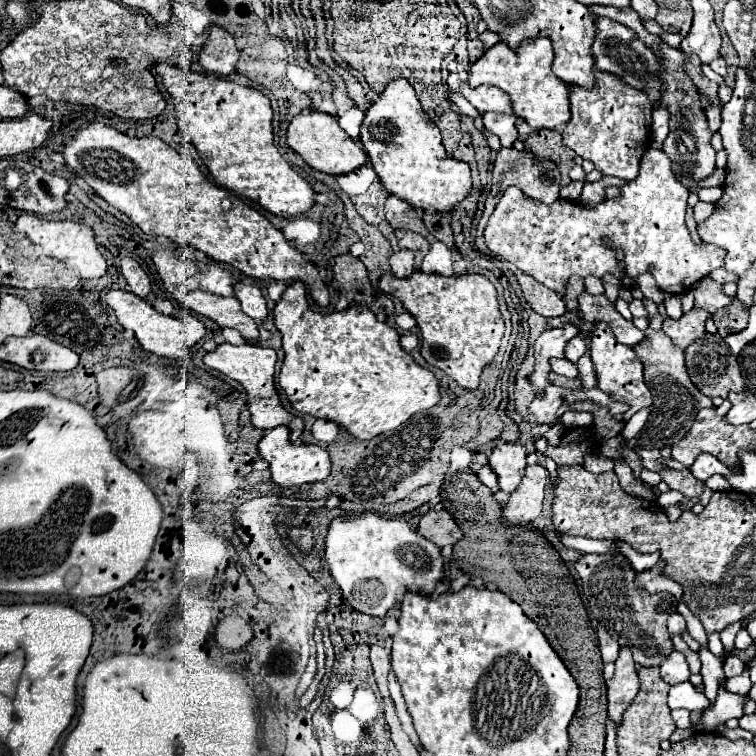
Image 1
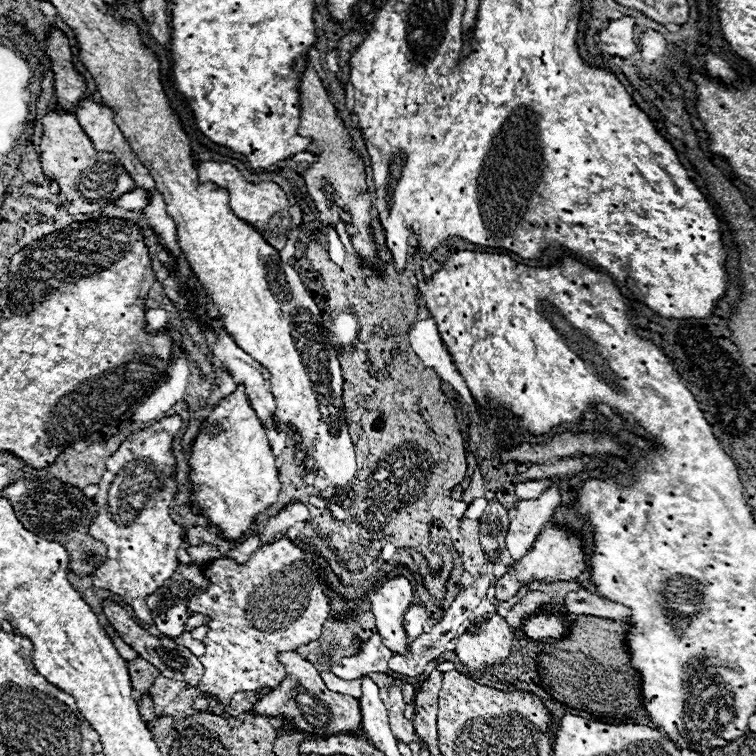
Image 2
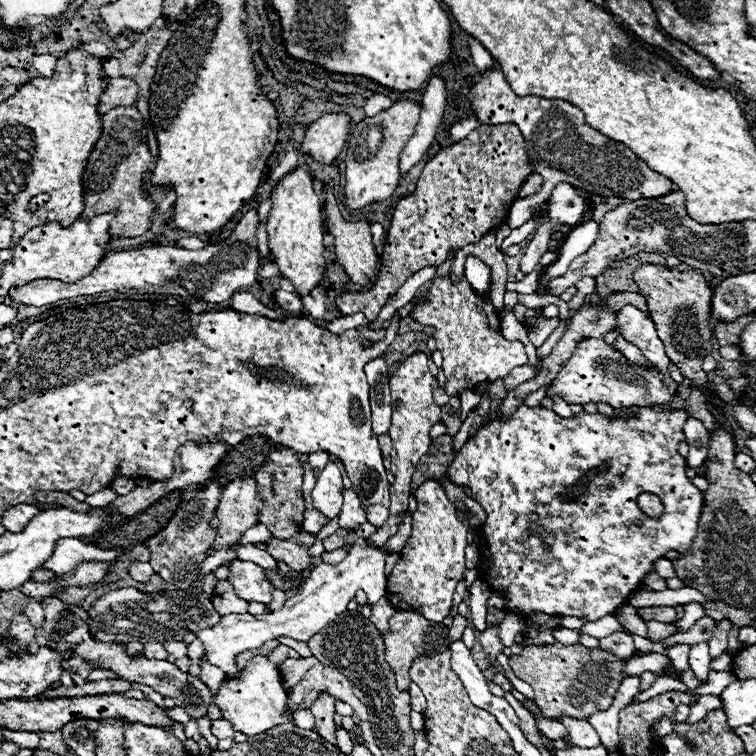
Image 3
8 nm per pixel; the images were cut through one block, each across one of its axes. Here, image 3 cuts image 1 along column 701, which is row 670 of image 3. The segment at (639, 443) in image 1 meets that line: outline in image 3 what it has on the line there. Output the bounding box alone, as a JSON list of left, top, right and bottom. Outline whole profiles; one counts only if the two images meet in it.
[382,612,448,690]

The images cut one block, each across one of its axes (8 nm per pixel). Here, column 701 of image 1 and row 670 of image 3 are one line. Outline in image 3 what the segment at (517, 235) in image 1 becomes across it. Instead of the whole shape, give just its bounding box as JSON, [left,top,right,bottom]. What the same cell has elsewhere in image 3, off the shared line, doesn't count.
[216,656,292,736]

